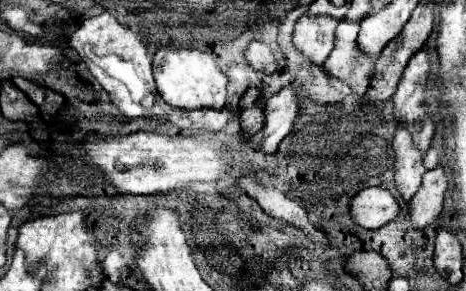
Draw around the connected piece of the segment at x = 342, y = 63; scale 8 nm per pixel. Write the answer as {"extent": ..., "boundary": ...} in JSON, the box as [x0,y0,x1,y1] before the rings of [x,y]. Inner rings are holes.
{"extent":[323,21,375,99],"boundary":[[[339,21],[335,29],[335,47],[327,57],[323,71],[347,83],[351,87],[351,93],[357,99],[363,99],[367,91],[367,81],[373,73],[375,57],[365,55],[357,47],[357,35],[359,35],[359,23]]]}

